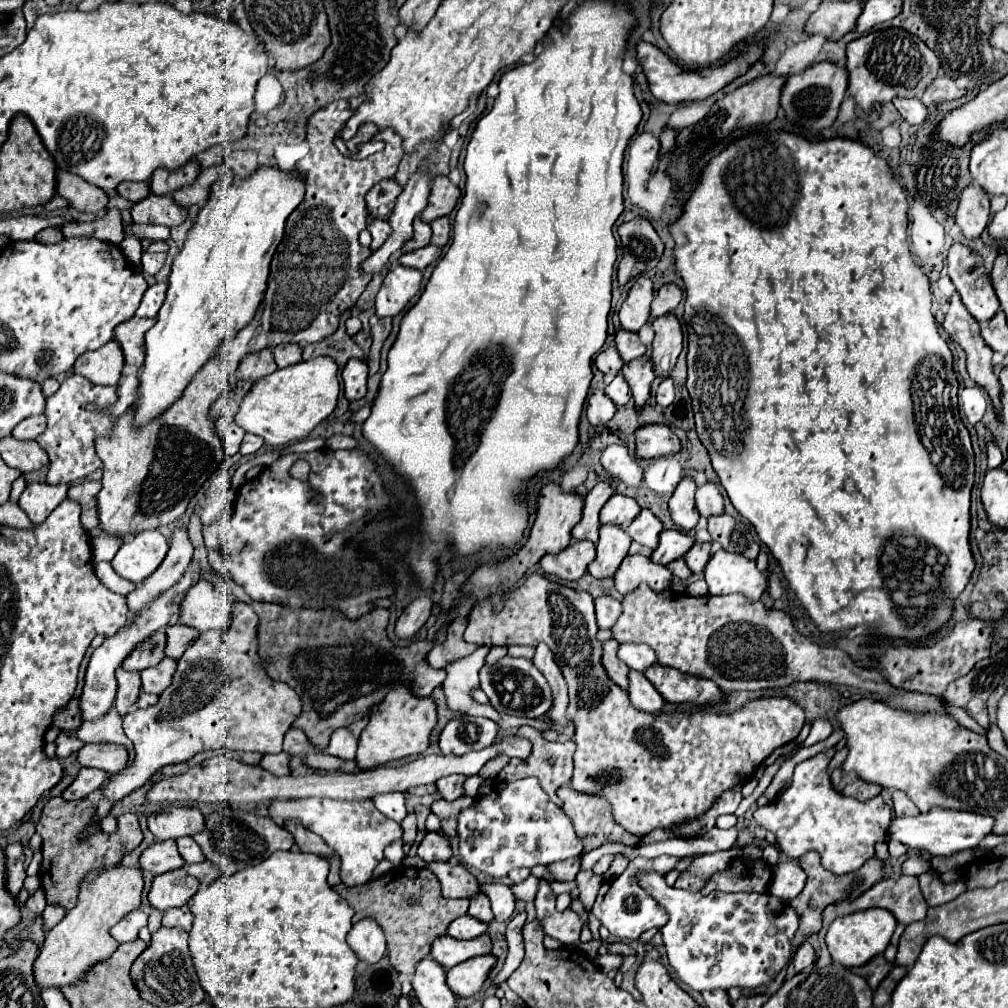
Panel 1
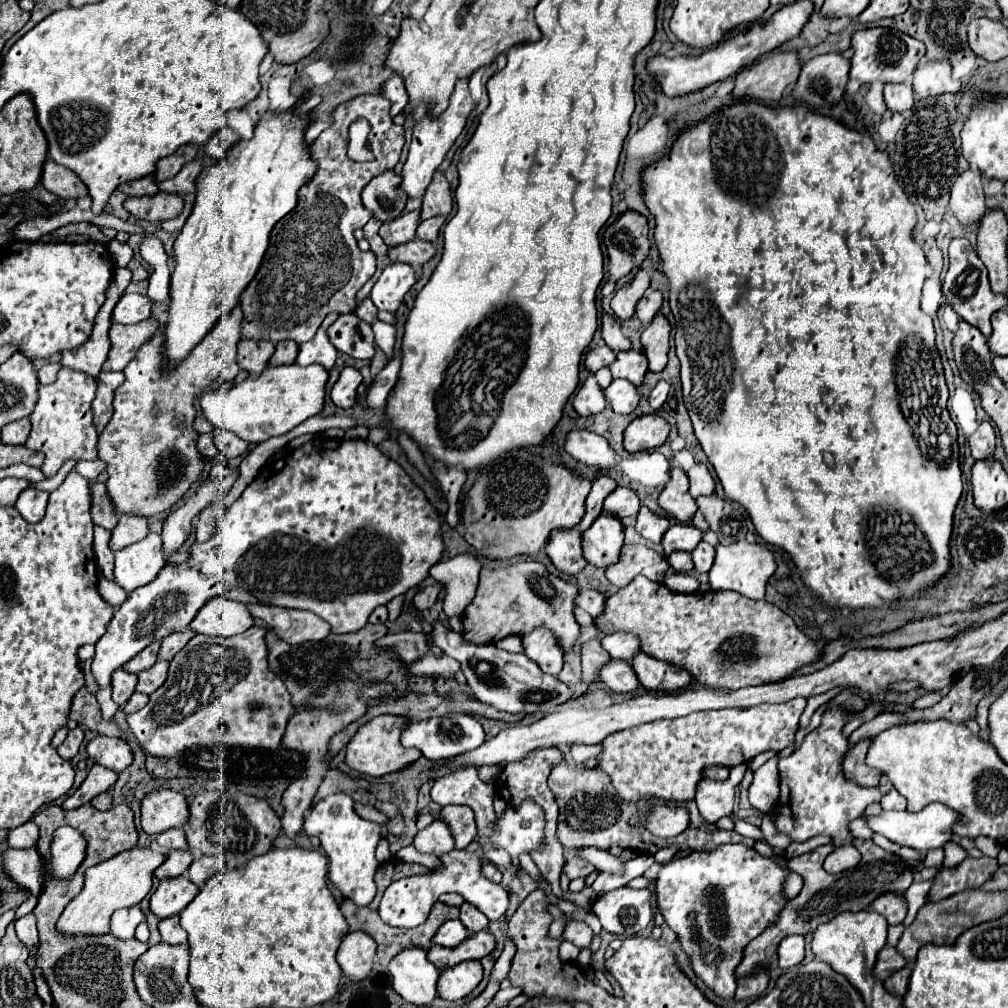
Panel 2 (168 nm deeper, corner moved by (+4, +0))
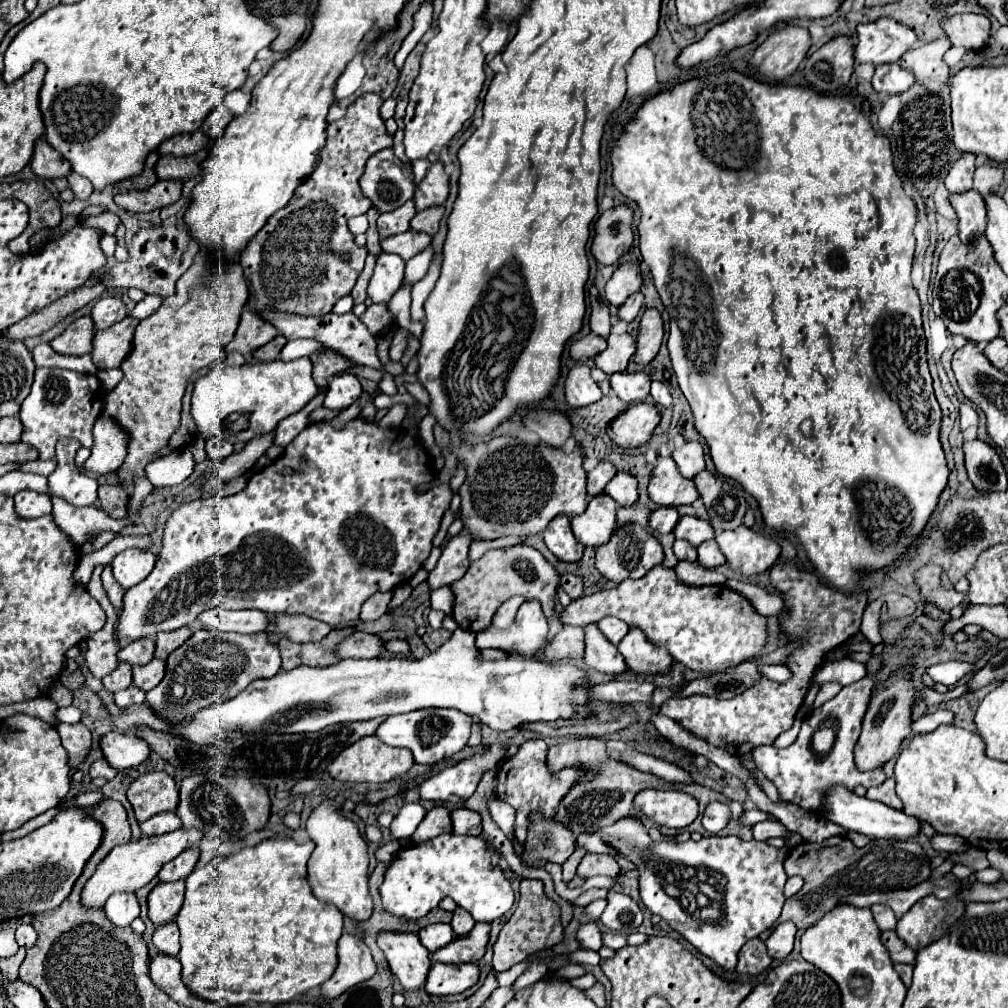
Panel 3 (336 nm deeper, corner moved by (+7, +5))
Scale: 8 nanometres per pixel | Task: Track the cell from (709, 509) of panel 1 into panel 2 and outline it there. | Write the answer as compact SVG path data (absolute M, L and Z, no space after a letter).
M694 464L686 474L690 480L690 494L694 498L702 494L714 494L714 478L710 476L706 464Z

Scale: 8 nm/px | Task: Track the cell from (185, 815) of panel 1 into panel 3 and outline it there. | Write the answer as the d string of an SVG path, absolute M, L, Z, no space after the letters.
M153 771L131 783L127 799L133 805L137 821L143 823L157 813L175 811L179 805L179 789L165 771Z

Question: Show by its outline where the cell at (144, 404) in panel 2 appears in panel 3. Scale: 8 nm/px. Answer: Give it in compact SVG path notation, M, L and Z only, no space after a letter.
M199 251L193 265L179 277L175 295L163 299L161 307L147 319L143 319L137 325L135 337L133 337L133 349L129 357L121 363L123 379L121 383L107 395L105 401L105 415L109 415L127 435L127 457L123 465L117 469L121 487L131 491L135 487L135 477L145 477L145 467L159 459L159 453L169 445L171 435L179 429L179 415L183 407L183 393L191 379L191 375L205 365L215 363L217 359L225 357L225 345L233 339L243 307L247 303L249 289L241 273L239 261L227 265L227 263L213 263L207 259L205 251Z

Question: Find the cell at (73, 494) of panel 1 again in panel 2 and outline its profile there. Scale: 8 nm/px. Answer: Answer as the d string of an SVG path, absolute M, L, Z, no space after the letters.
M92 482L92 520L96 526L112 530L118 524L118 514L112 510L112 500L104 484Z

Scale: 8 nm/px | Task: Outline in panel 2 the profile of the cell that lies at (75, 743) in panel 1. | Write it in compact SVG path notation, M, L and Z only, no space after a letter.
M76 726L74 730L70 730L70 732L68 732L66 740L64 740L64 742L62 742L62 746L58 748L58 754L60 754L62 758L66 758L66 760L74 758L74 756L78 754L80 746L82 746L82 740L84 740L84 730L82 730L80 726Z

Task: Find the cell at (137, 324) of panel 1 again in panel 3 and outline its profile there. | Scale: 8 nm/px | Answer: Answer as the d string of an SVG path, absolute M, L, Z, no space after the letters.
M127 317L125 321L115 323L105 331L97 331L93 339L93 351L91 351L93 363L99 369L119 367L121 361L131 351L131 341L137 325L139 321L135 317Z

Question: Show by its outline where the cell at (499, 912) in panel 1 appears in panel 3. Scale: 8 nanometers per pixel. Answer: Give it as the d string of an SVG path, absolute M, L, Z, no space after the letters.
M441 835L425 845L411 845L397 853L397 859L385 873L379 887L383 909L405 919L421 919L439 905L443 897L451 897L459 907L467 909L475 921L487 921L505 915L513 905L513 889L499 867L499 855L481 837Z

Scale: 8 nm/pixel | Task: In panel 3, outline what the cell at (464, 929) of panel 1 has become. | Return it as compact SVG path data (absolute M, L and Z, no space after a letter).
M433 923L419 931L419 939L429 949L429 953L445 947L447 943L453 941L453 937L455 937L455 933L453 933L451 925L447 925L447 923Z

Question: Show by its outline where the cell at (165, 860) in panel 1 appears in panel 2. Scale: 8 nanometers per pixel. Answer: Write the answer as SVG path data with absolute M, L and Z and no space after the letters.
M172 850L172 852L168 852L166 862L154 872L154 876L158 876L160 880L178 878L188 870L192 860L194 860L194 856L190 850Z

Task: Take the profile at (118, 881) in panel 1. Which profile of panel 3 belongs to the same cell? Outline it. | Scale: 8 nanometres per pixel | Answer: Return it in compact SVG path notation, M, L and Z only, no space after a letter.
M177 829L173 833L155 835L155 837L141 837L139 841L129 841L125 845L113 847L113 851L97 865L95 873L85 883L83 893L81 893L81 905L85 909L99 909L99 907L105 907L107 899L113 893L125 893L125 891L133 893L141 887L145 887L159 873L163 863L175 859L181 851L199 843L201 837L203 837L203 833L199 833L197 829Z

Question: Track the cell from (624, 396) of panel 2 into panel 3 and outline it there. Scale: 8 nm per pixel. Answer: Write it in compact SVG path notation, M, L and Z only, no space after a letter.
M639 371L639 373L615 373L611 375L611 389L623 403L639 403L645 401L649 395L651 379Z

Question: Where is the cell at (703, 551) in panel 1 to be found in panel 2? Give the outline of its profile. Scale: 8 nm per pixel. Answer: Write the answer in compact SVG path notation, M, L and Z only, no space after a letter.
M700 542L698 546L696 546L696 550L692 552L692 558L694 558L694 568L698 570L698 572L708 572L710 568L712 568L712 564L714 564L714 548L708 544L708 542Z

